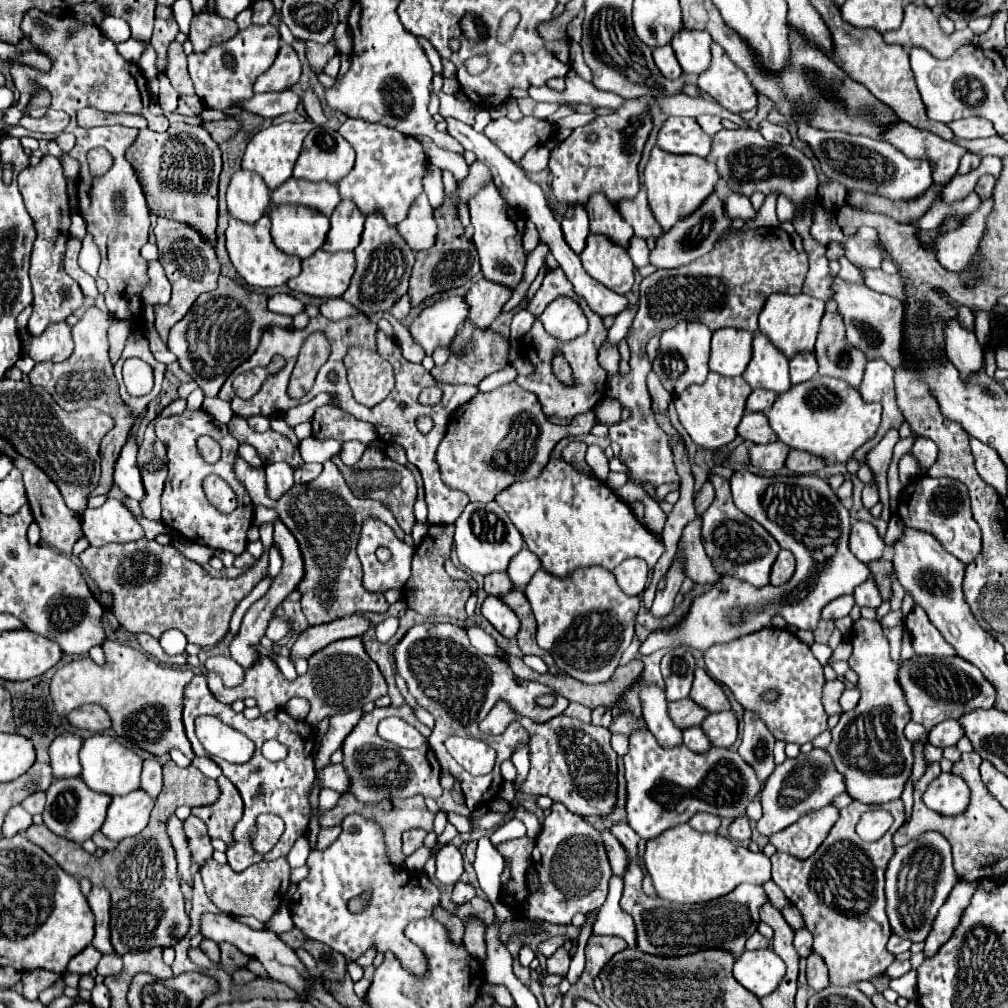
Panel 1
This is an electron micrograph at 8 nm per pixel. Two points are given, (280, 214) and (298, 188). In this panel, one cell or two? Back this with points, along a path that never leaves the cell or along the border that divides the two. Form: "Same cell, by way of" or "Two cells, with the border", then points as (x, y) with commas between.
Two cells, with the border (271, 204), (294, 203), (299, 205), (306, 205), (307, 207), (313, 207), (314, 210), (321, 211), (323, 215), (326, 215), (328, 218), (330, 218)

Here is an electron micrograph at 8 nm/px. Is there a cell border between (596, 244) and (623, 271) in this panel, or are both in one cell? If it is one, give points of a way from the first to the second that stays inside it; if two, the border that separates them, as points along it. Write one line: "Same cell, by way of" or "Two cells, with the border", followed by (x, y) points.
Same cell, by way of (608, 256)

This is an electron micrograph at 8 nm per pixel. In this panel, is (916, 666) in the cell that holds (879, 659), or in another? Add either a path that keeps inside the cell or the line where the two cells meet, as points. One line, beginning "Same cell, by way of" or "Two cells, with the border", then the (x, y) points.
Two cells, with the border (898, 663), (897, 683), (898, 686), (902, 689), (902, 694), (905, 696), (906, 706), (909, 706), (910, 720)

